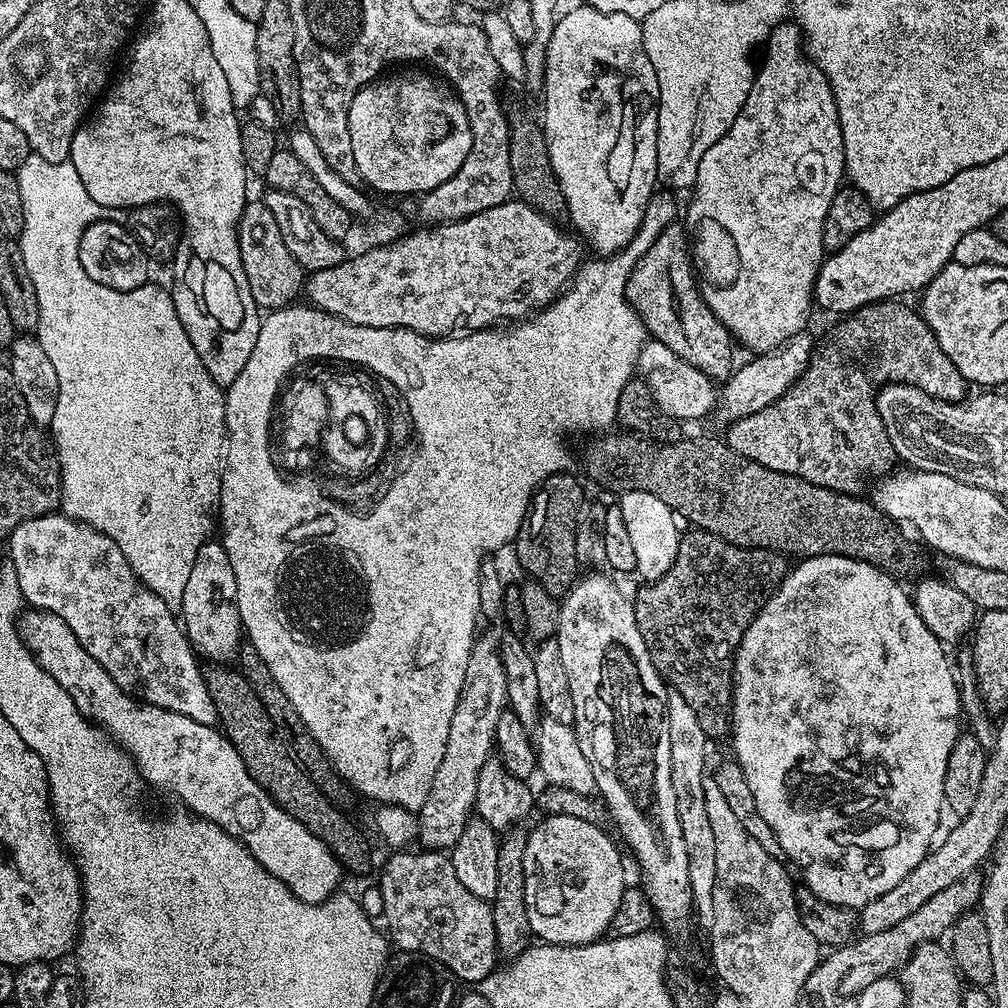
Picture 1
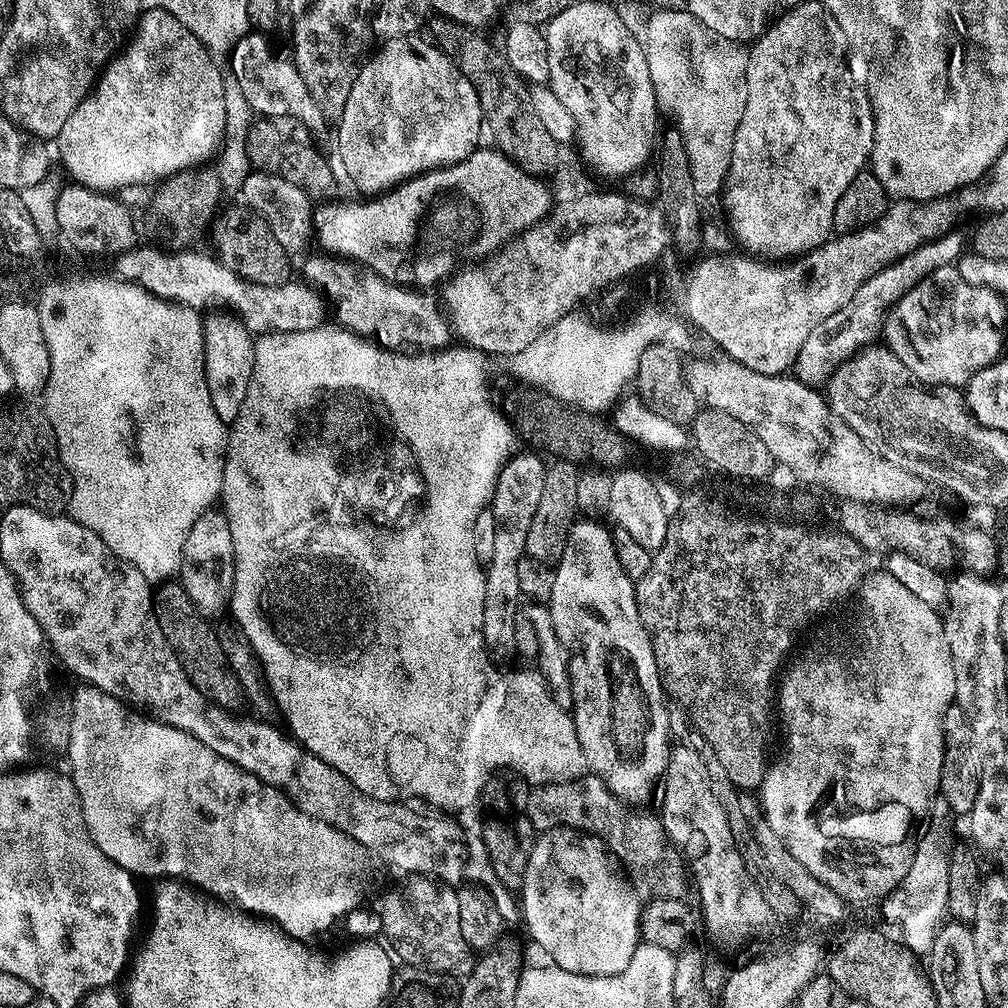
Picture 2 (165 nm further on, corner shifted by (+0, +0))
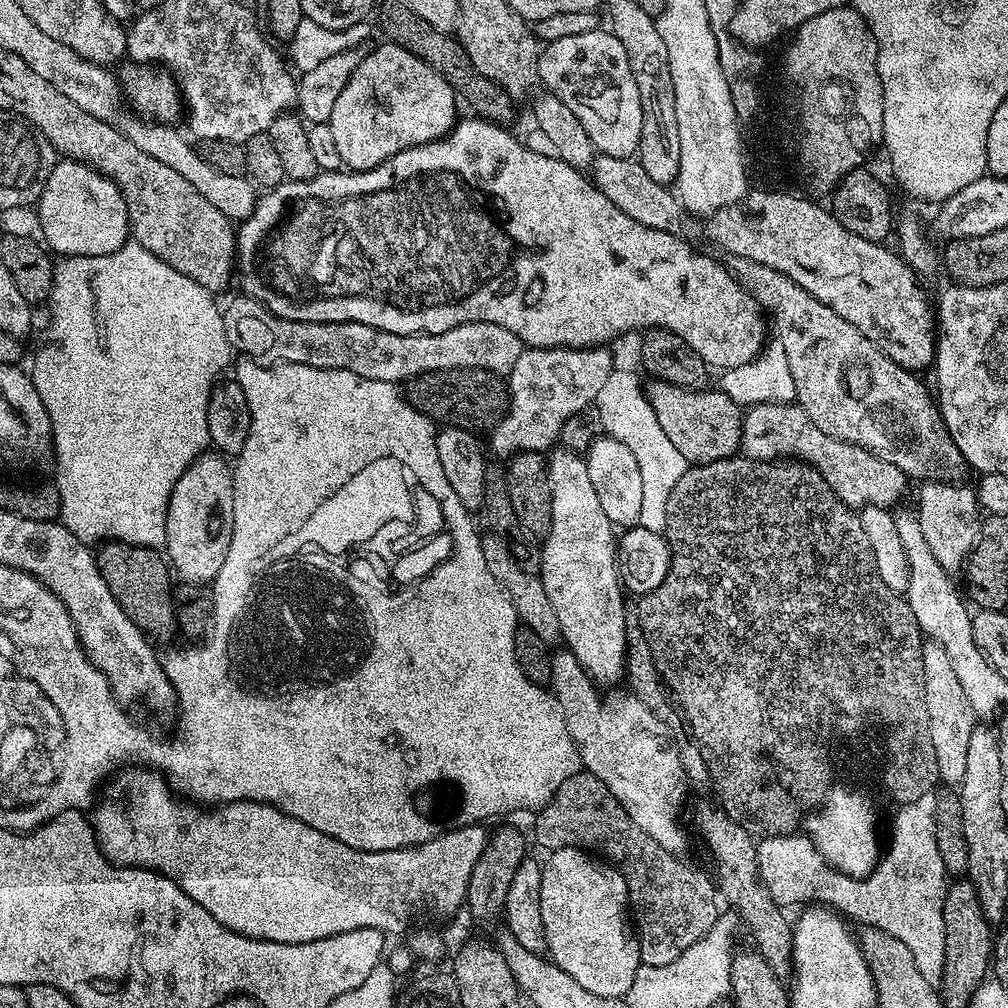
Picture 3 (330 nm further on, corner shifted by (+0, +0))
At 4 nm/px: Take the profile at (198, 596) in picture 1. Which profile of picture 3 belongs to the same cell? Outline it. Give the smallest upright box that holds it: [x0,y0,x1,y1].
[166,451,236,586]

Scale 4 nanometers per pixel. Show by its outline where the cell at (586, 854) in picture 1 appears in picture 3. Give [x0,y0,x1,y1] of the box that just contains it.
[542,848,640,998]

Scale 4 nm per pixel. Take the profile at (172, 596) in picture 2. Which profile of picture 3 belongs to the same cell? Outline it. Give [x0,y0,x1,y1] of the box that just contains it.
[96,542,178,639]

